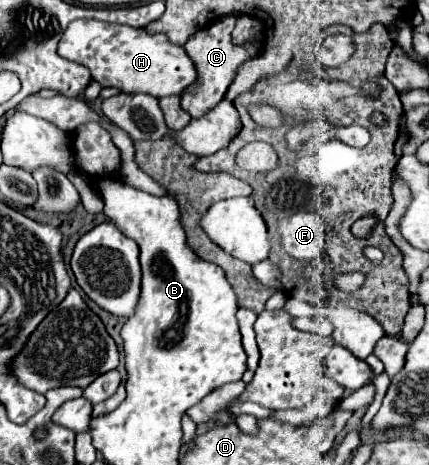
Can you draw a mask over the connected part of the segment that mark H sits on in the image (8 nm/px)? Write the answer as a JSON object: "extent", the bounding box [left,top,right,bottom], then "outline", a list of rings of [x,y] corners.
{"extent":[58,19,196,97],"outline":[[[76,19],[68,25],[68,31],[62,35],[58,53],[70,61],[82,63],[90,69],[92,79],[96,79],[102,87],[118,87],[124,93],[148,93],[154,97],[168,97],[168,95],[182,95],[186,87],[196,81],[196,67],[192,59],[186,55],[182,45],[174,45],[162,33],[148,33],[146,29],[130,27],[130,25],[112,25],[104,21],[90,21],[90,19]]]}

